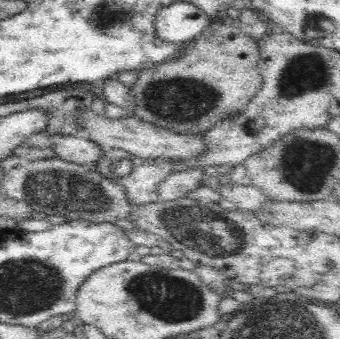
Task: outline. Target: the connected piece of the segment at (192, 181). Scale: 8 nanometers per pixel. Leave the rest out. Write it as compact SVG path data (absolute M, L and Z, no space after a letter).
M200 168L175 171L168 174L167 178L163 178L157 184L157 201L172 201L185 197L187 192L201 186L201 182L206 176L203 174L203 169Z

